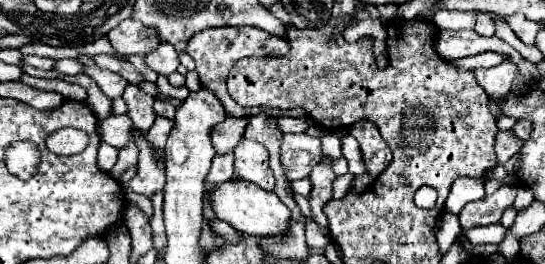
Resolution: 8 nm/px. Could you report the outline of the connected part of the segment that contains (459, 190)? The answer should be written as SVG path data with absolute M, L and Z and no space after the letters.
M459 175L453 181L451 193L445 201L445 209L451 213L461 213L461 209L477 199L483 199L485 191L483 191L483 177L469 177L469 175Z

